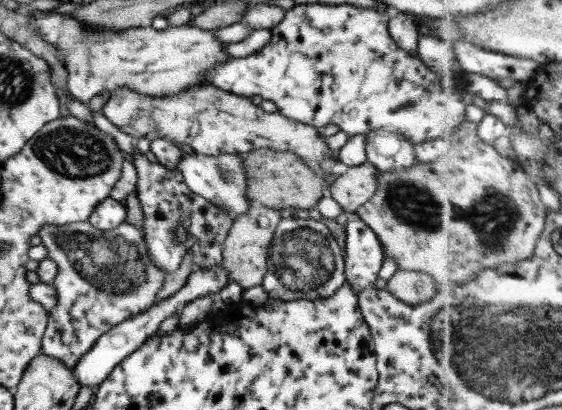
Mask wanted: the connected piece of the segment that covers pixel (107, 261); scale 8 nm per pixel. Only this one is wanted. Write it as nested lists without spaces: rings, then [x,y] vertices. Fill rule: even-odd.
[[[88,221],[65,225],[50,224],[42,226],[36,235],[40,237],[41,245],[48,253],[46,258],[52,259],[58,266],[52,281],[56,302],[53,310],[47,314],[49,318],[41,337],[40,350],[44,356],[56,359],[70,370],[94,346],[100,335],[152,306],[166,274],[150,263],[142,241],[141,229],[126,222],[110,231],[94,229]]]

